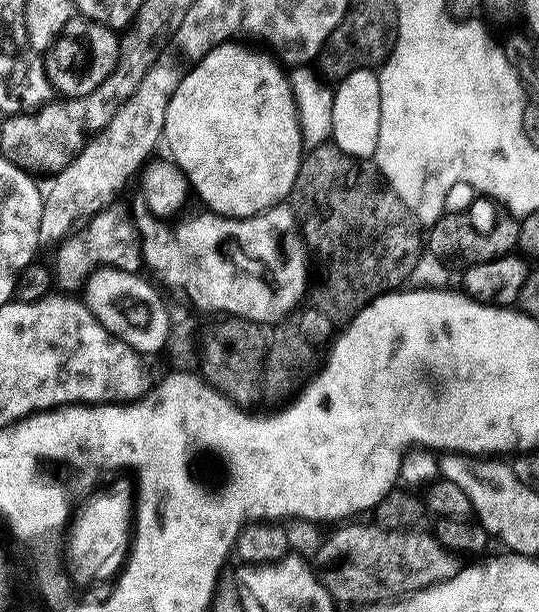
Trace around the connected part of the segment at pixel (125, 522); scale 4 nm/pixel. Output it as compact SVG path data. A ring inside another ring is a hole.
M119 479L112 480L110 485L117 493L111 495L111 492L103 487L92 493L90 497L84 497L78 508L74 510L69 528L66 530L65 569L76 586L95 585L98 581L110 582L122 570L131 548L133 485L130 480Z

